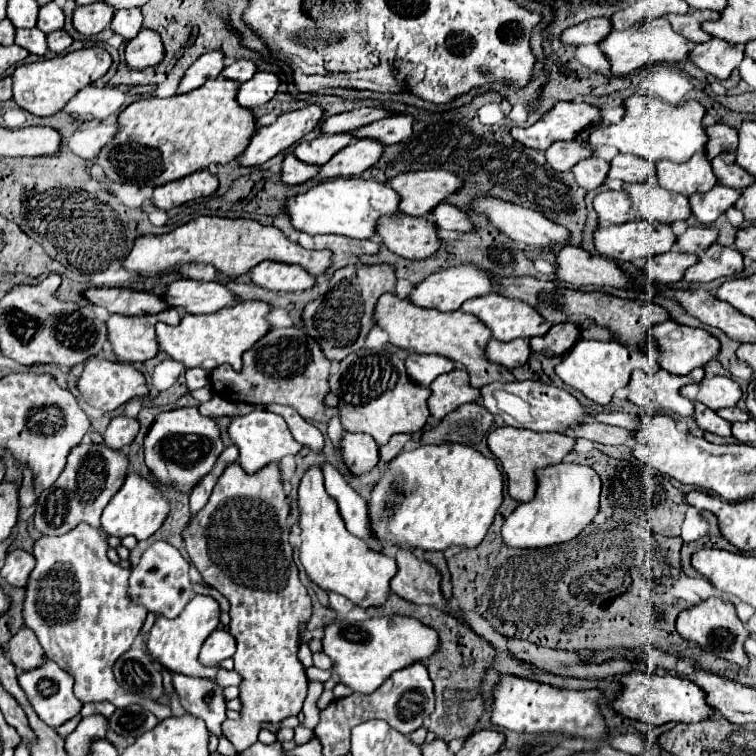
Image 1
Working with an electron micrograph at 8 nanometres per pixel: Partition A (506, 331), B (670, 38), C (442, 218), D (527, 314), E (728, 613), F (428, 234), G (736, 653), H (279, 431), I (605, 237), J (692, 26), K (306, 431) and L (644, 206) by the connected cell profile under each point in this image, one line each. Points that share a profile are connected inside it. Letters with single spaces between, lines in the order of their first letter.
A D
B
C
E G
F
H
I
J
K
L

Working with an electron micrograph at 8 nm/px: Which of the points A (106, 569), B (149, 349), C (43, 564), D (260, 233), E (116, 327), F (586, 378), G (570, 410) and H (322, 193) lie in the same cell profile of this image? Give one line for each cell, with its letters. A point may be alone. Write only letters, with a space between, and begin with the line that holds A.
A C
B E
D
F
G
H

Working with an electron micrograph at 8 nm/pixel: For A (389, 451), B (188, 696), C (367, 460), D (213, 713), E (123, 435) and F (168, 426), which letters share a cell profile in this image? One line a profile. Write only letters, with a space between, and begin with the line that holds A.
A
B D
C
E
F

